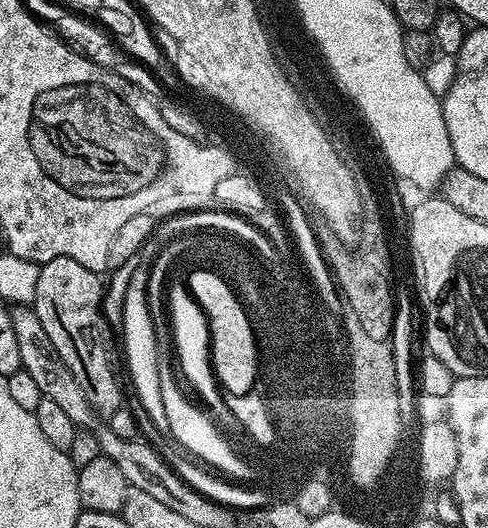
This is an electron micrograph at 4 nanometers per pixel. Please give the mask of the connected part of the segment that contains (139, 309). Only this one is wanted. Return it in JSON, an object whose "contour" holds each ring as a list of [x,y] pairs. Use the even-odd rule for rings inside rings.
{"contour":[[[154,230],[146,236],[142,248],[137,249],[139,261],[134,271],[129,275],[128,288],[124,295],[123,324],[120,331],[122,337],[122,352],[126,355],[126,372],[128,382],[136,390],[136,398],[144,406],[144,411],[152,417],[152,422],[161,432],[169,433],[168,414],[164,410],[164,397],[160,394],[160,370],[163,361],[158,361],[158,332],[154,329],[155,313],[151,312],[146,291],[148,290],[151,265],[162,251],[163,243],[158,241],[158,233]]]}

